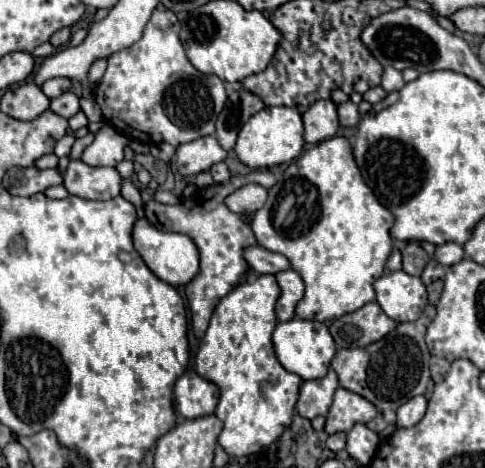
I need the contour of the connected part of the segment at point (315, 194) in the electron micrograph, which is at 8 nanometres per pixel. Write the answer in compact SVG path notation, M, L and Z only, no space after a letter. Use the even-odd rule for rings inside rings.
M331 137L319 145L307 149L299 159L295 159L283 173L283 179L269 189L269 197L253 219L253 233L257 245L267 251L281 253L289 259L291 269L295 269L303 283L305 295L295 307L299 319L311 321L333 321L347 313L361 309L365 303L375 299L373 283L383 275L387 257L393 249L391 235L387 231L393 225L393 215L365 185L355 159L351 157L351 145L345 137Z

